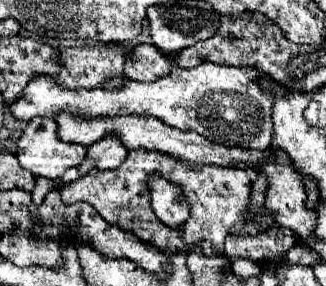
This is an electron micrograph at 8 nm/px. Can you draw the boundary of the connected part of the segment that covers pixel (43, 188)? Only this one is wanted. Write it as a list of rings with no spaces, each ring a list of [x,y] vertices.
[[[39,177],[37,179],[37,187],[35,187],[35,193],[33,193],[33,201],[39,205],[39,203],[43,203],[43,199],[45,199],[45,195],[51,191],[51,187],[49,187],[49,179],[45,179],[45,177]]]

